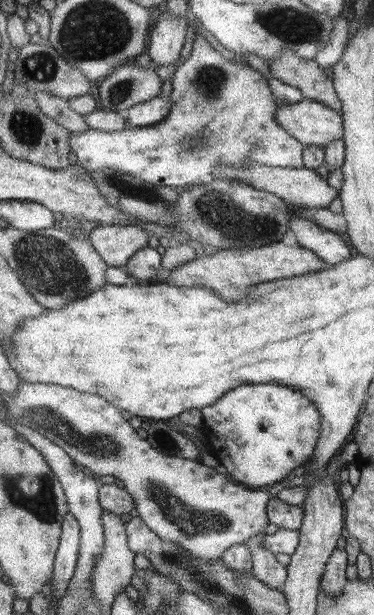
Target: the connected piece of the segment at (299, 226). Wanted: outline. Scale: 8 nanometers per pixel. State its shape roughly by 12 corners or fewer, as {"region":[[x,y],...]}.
{"region":[[292,216],[296,245],[326,265],[351,257],[338,235],[306,217]]}

